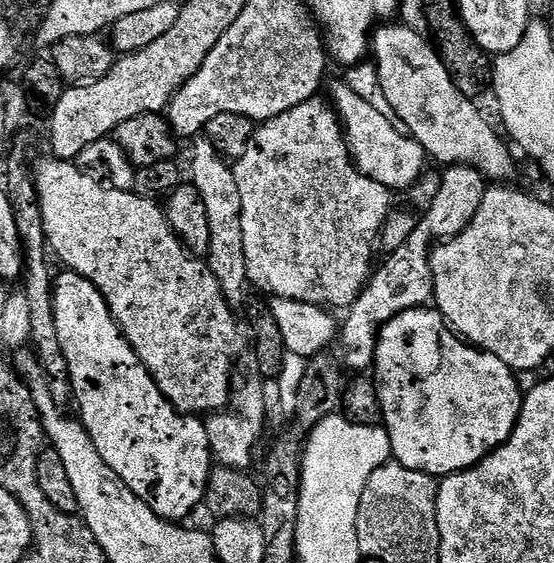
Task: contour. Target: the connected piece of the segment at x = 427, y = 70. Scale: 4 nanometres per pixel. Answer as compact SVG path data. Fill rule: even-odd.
M396 23L381 24L371 34L370 53L373 58L376 56L374 64L378 79L381 80L382 89L390 101L390 107L393 108L395 120L424 148L425 154L431 160L433 157L434 160L441 161L441 166L469 165L477 169L489 182L511 182L508 180L516 173L516 161L508 150L509 142L495 133L491 121L488 123L481 121L477 102L462 91L458 91L458 87L452 82L450 71L446 71L442 63L435 44L423 32L415 33L404 25L392 24Z

